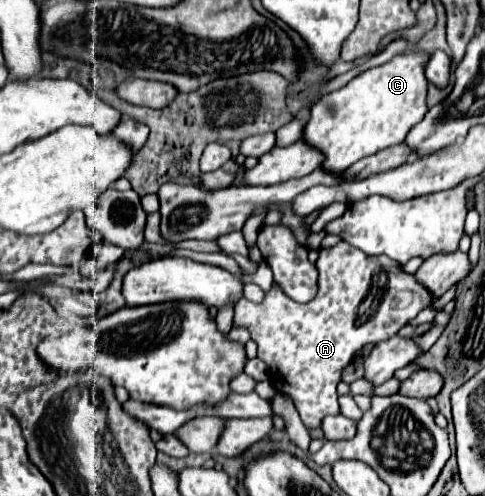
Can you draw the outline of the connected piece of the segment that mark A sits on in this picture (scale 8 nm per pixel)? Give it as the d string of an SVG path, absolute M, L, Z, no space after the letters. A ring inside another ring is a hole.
M342 241L330 249L320 249L318 257L318 293L308 303L294 303L276 283L266 293L264 303L254 305L242 299L234 309L232 327L244 327L250 331L250 339L258 345L258 357L270 369L270 381L278 393L288 395L306 427L320 427L324 415L338 415L338 395L336 385L342 381L342 371L352 363L354 355L368 343L378 343L396 335L404 325L408 325L422 309L430 307L432 297L414 275L402 273L398 263L392 263L386 255L366 257L364 251Z

